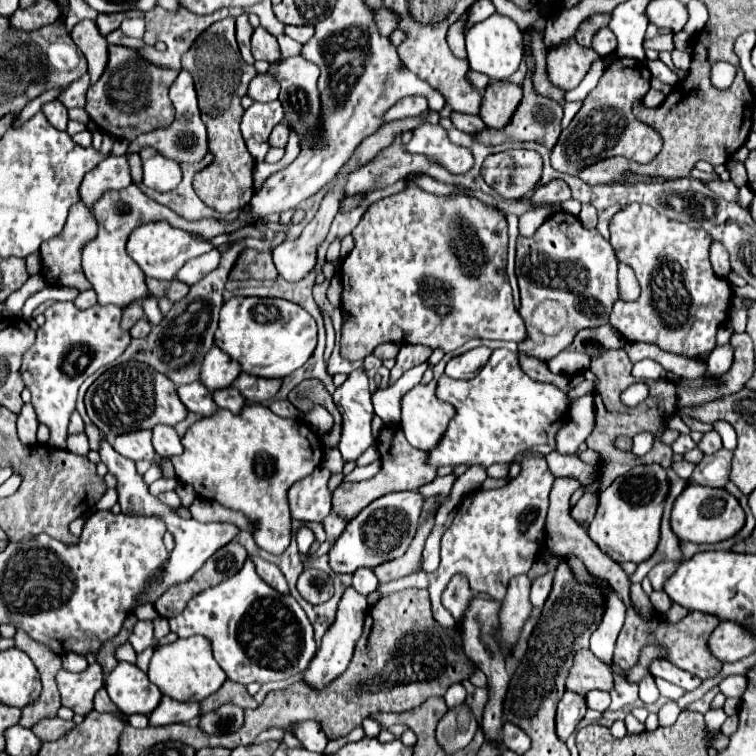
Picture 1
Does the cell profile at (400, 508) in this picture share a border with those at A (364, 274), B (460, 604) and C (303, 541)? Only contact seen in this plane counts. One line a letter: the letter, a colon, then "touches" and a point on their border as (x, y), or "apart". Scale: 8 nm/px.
A: apart
B: apart
C: apart

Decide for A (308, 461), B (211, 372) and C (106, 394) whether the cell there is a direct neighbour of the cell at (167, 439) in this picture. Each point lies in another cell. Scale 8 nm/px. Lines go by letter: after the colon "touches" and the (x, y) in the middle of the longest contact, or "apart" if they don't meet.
A: touches (183, 449)
B: apart
C: touches (163, 424)

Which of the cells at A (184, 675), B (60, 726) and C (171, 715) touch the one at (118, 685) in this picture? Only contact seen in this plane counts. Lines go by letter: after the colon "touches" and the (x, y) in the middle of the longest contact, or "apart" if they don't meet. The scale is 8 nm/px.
A: touches (154, 684)
B: apart
C: touches (156, 706)

